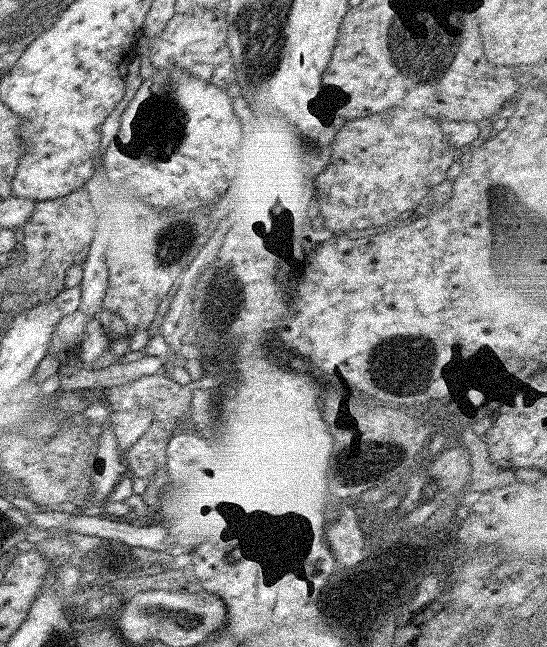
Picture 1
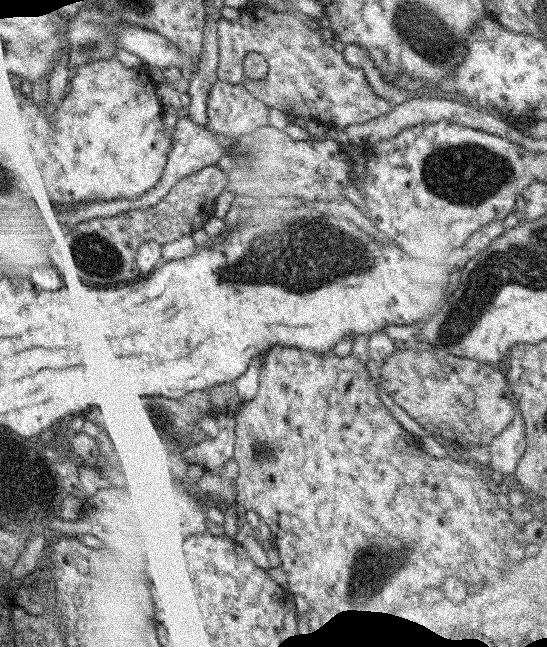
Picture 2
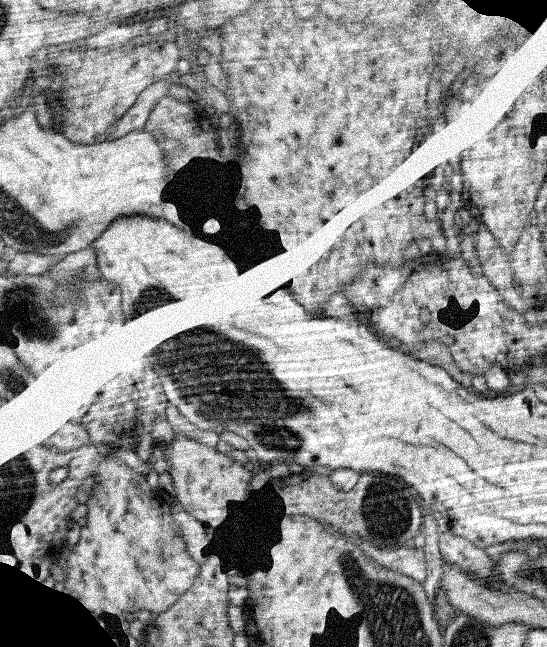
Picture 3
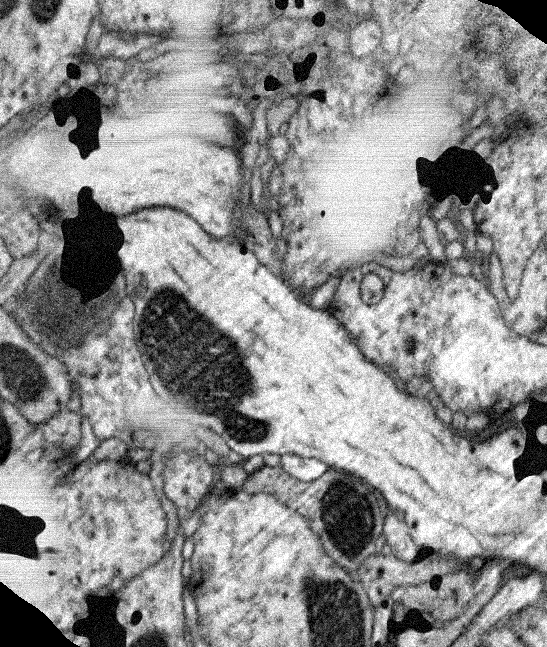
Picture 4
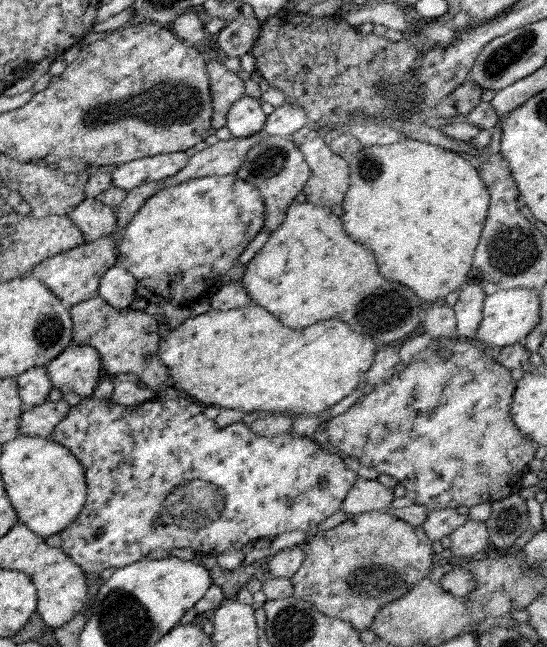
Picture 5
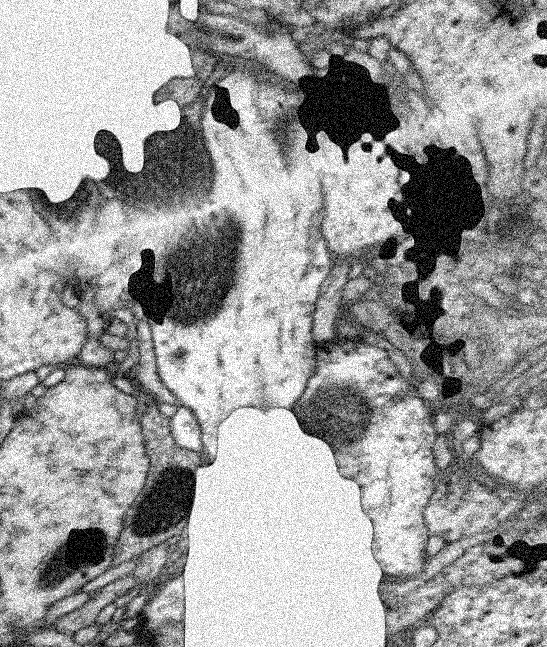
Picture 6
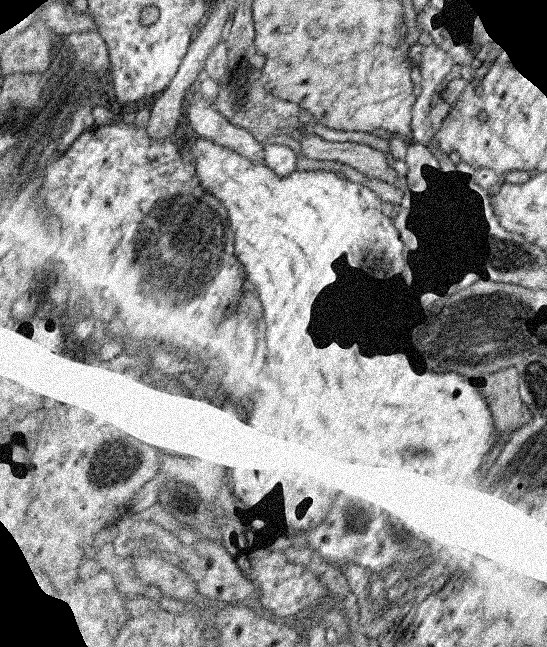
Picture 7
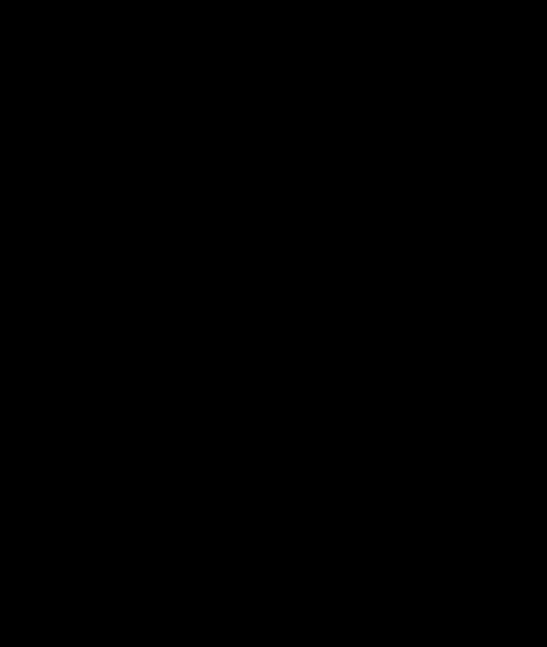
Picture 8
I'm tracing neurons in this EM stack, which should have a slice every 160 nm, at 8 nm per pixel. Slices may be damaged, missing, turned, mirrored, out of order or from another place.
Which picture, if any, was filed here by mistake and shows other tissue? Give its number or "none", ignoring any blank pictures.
5

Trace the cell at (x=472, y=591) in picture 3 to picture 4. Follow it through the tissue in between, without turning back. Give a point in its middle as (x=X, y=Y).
(x=501, y=641)

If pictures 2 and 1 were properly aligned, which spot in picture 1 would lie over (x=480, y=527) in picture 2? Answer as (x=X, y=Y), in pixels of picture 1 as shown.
(x=511, y=165)

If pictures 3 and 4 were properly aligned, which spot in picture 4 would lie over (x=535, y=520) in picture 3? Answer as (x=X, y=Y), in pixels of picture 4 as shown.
(x=499, y=549)

